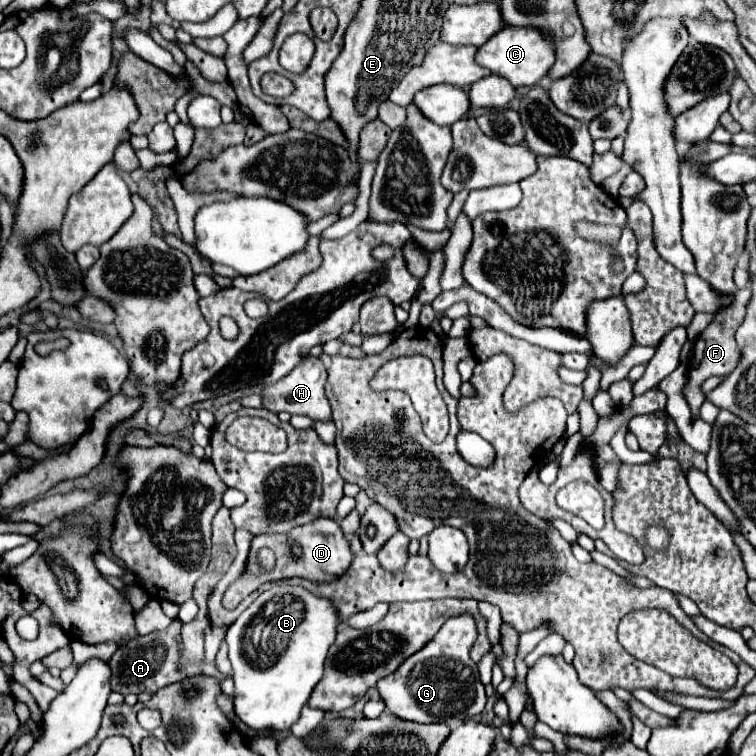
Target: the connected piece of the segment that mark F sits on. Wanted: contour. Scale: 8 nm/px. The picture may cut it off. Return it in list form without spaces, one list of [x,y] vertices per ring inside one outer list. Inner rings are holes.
[[[746,287],[746,289],[740,289],[736,295],[734,295],[734,303],[716,313],[714,321],[706,327],[706,331],[696,339],[694,343],[694,359],[690,361],[690,371],[688,371],[688,383],[686,383],[686,389],[684,389],[684,395],[690,403],[690,411],[692,411],[692,419],[698,419],[700,417],[700,407],[702,403],[706,401],[706,393],[702,391],[702,383],[712,377],[712,375],[730,375],[732,369],[736,369],[738,361],[740,361],[740,349],[734,341],[734,331],[740,327],[740,323],[744,321],[744,309],[748,305],[748,297],[752,297],[752,289]]]

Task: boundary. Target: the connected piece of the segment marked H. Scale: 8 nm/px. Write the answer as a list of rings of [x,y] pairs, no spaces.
[[[304,357],[304,361],[300,361],[300,365],[296,365],[296,369],[292,369],[292,373],[288,373],[288,377],[266,385],[262,389],[262,407],[272,411],[272,413],[280,413],[280,411],[288,411],[290,415],[308,415],[310,419],[318,419],[318,421],[326,421],[332,419],[330,413],[330,403],[324,395],[324,383],[326,383],[326,367],[318,357]]]

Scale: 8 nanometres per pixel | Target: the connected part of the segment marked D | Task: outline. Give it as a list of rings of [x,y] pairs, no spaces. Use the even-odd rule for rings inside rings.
[[[318,517],[306,525],[290,529],[288,533],[270,533],[270,545],[278,559],[278,579],[304,577],[312,581],[334,581],[352,563],[350,543],[346,541],[340,525],[334,519]]]

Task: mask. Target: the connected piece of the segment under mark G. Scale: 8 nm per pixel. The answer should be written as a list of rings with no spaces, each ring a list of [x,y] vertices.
[[[460,615],[446,621],[424,649],[408,657],[396,673],[378,681],[376,689],[390,713],[416,723],[440,723],[450,717],[470,719],[482,713],[486,705],[484,685],[478,677],[478,667],[470,659],[470,649],[476,643],[478,631],[472,615]]]

